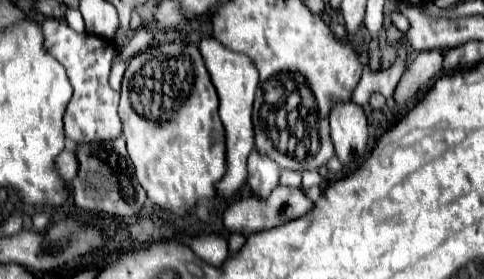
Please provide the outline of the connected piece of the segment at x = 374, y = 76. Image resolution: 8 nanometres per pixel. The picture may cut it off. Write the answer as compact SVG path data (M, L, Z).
M400 44L397 47L396 61L387 69L379 70L379 72L371 72L369 68L363 70L361 82L357 84L357 88L353 90L351 100L359 106L369 104L371 94L380 93L384 97L392 97L404 71L405 61L407 60L407 46Z

